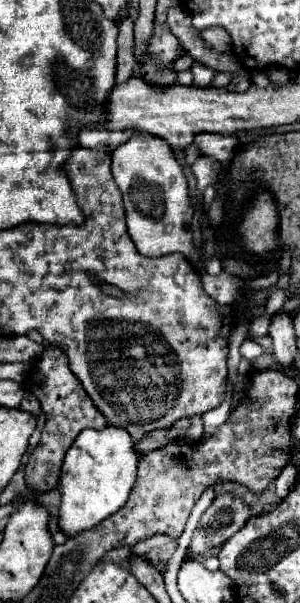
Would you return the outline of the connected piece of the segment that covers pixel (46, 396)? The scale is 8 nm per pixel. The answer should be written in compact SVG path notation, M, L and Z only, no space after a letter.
M48 346L42 352L40 360L32 366L32 370L26 376L22 386L30 388L30 392L38 398L42 412L46 416L46 424L42 428L40 442L32 450L30 460L26 464L26 486L32 492L48 492L58 486L62 460L64 460L64 454L68 452L68 448L72 446L74 438L86 428L104 430L106 418L92 404L92 400L88 398L88 394L80 386L80 380L70 372L68 356L58 346Z

